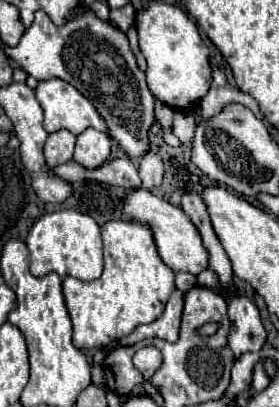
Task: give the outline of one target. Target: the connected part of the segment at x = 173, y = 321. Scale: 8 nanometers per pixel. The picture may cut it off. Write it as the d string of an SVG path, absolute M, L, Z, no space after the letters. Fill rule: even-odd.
M173 291L167 307L163 311L161 317L157 317L153 323L149 325L139 325L131 335L123 337L119 343L121 345L135 345L147 337L159 337L165 341L177 341L179 339L179 325L181 325L181 315L183 315L183 293L181 291Z

